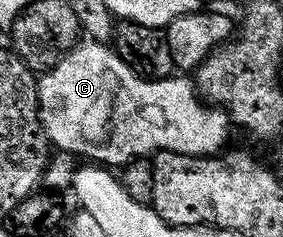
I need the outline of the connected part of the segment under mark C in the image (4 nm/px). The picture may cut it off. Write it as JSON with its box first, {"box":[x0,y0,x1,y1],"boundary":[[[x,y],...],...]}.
{"box":[37,40,229,167],"boundary":[[[81,40],[37,80],[42,131],[57,150],[71,151],[104,167],[123,167],[134,157],[161,151],[215,155],[225,148],[229,115],[201,100],[196,85],[184,77],[173,75],[160,81],[137,77],[115,48]]]}

